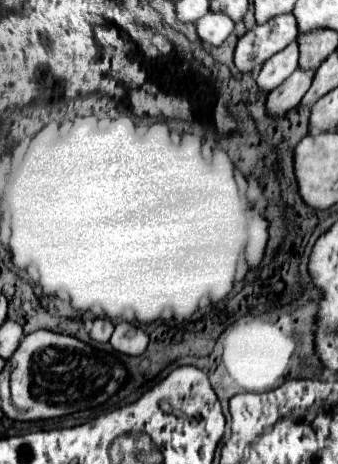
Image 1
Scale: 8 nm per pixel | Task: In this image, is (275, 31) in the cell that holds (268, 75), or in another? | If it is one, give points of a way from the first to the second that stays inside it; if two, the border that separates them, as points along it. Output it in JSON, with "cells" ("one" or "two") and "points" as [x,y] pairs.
{"cells":"two","points":[[257,68],[260,68],[273,54],[283,50],[287,44],[296,41]]}

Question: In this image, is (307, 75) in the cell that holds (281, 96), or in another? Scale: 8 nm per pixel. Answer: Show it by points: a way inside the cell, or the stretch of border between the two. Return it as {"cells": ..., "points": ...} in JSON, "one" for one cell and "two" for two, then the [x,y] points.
{"cells":"one","points":[[298,92]]}

